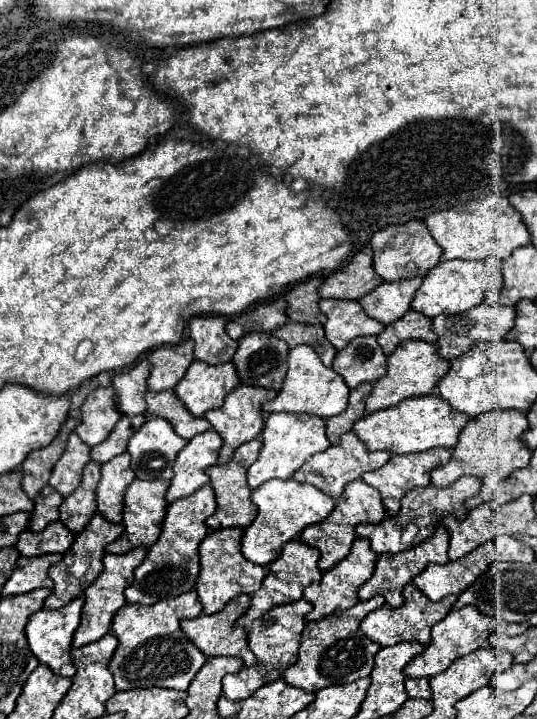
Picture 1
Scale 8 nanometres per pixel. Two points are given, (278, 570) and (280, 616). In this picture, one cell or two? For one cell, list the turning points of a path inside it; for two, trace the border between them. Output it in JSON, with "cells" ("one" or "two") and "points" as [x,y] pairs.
{"cells":"two","points":[[248,630],[251,628],[253,621],[262,617],[271,609],[295,603],[295,601],[303,598]]}

